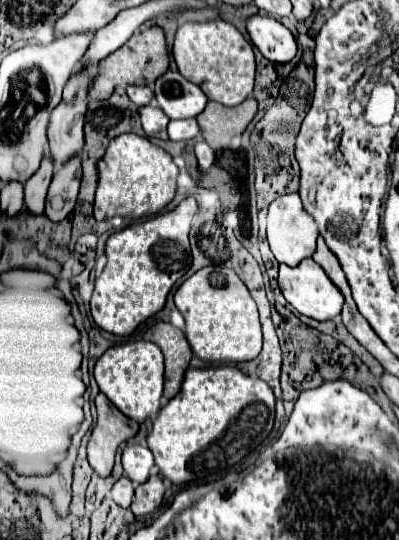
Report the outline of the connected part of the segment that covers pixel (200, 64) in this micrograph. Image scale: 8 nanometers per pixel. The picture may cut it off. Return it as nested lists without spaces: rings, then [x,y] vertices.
[[[226,21],[182,23],[174,37],[172,57],[182,77],[190,79],[192,83],[198,83],[198,87],[206,91],[208,99],[218,101],[226,107],[242,103],[254,89],[256,61],[252,45],[234,25]]]

